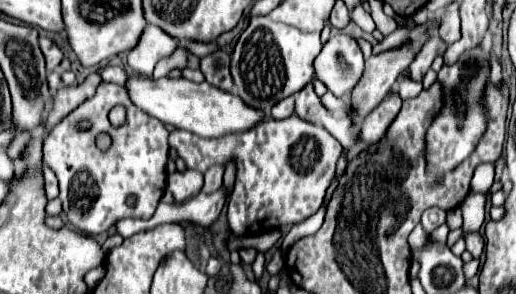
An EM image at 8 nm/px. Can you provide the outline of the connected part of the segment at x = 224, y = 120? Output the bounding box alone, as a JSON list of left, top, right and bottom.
[127,75,265,137]

